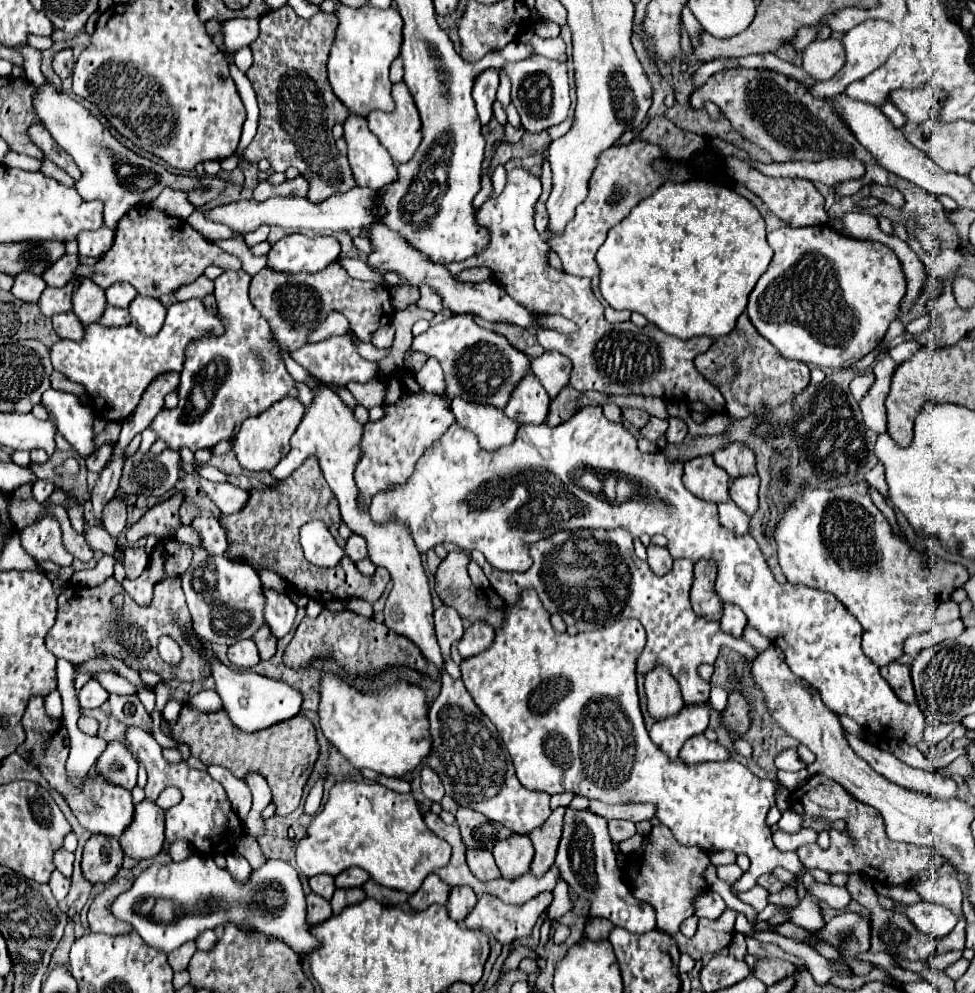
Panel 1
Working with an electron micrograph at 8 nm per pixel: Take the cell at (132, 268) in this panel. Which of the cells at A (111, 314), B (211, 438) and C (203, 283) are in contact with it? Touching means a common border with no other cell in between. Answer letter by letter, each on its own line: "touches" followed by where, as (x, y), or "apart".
A: apart
B: touches (233, 269)
C: touches (187, 284)

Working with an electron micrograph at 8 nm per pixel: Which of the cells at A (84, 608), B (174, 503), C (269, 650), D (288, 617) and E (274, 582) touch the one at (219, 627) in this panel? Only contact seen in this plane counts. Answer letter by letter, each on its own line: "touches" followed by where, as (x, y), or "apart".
A: touches (184, 596)
B: touches (171, 530)
C: touches (257, 630)
D: touches (263, 606)
E: touches (259, 579)

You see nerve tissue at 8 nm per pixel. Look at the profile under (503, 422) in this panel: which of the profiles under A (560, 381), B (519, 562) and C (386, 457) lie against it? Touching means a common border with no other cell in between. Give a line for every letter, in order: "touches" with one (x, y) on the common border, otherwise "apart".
A: apart
B: touches (479, 442)
C: touches (451, 410)

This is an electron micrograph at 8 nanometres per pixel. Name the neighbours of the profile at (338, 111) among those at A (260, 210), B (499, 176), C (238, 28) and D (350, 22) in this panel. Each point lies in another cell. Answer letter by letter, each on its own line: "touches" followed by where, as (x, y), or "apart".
A: touches (329, 196)
B: apart
C: touches (258, 34)
D: touches (326, 67)

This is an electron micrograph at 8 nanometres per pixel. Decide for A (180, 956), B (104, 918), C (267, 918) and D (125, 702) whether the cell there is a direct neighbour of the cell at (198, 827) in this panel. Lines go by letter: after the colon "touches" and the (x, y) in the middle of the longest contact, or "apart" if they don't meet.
A: apart
B: apart
C: touches (202, 853)
D: touches (139, 727)

